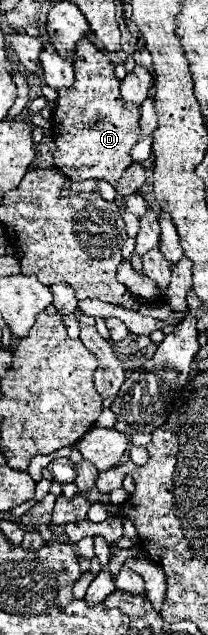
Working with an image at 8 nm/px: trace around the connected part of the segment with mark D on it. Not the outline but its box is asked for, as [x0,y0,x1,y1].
[51,38,139,184]

